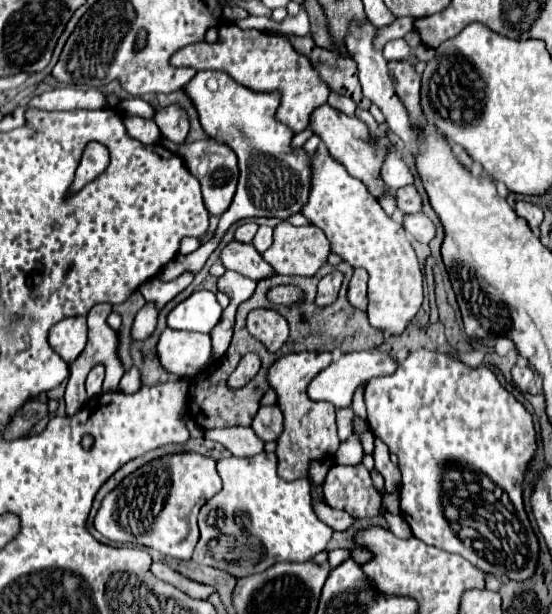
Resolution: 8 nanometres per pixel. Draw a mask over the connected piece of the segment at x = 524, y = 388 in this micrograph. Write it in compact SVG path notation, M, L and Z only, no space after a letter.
M515 366L511 370L511 376L513 376L513 384L521 390L521 392L533 392L533 372L525 366L525 368L519 368Z

